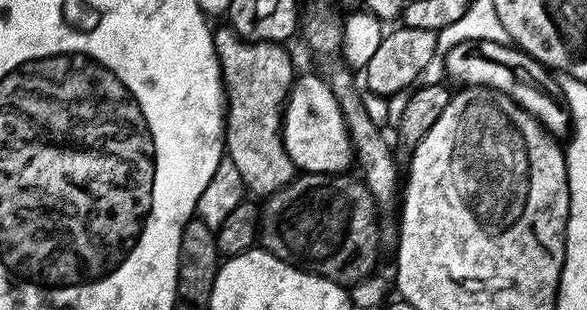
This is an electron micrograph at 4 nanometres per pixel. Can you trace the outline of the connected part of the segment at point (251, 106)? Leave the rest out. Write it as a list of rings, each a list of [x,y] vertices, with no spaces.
[[[221,25],[215,28],[216,56],[220,62],[220,74],[224,76],[224,94],[226,96],[226,118],[224,120],[224,145],[227,158],[238,165],[238,173],[242,173],[242,181],[249,192],[259,197],[273,195],[291,183],[298,169],[290,161],[290,153],[286,153],[282,116],[289,90],[294,82],[292,59],[288,56],[287,46],[279,43],[251,43],[237,35],[231,27]]]

